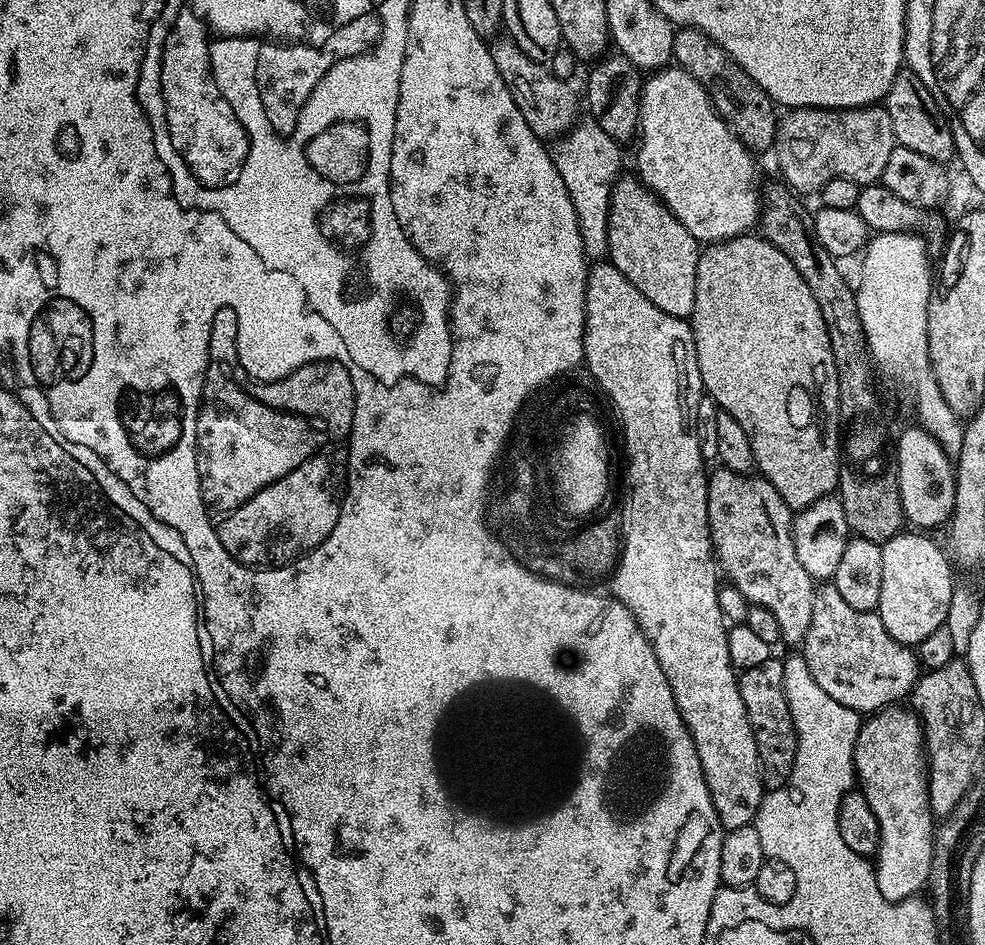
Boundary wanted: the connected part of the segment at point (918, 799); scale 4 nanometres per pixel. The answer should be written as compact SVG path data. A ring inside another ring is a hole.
M889 706L880 711L884 716L896 716L896 720L900 720L900 744L908 740L908 752L904 752L904 748L900 748L900 752L888 752L888 756L884 756L888 764L884 764L884 768L876 768L876 764L872 764L872 768L868 768L872 776L858 784L880 823L880 844L874 855L874 871L878 894L891 904L911 899L925 887L934 831L934 817L928 798L924 728L914 711L904 716L907 709L904 706Z

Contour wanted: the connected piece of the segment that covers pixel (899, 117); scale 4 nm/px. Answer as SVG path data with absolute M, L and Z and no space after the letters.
M911 74L897 76L886 97L886 107L890 122L894 122L897 145L914 150L914 154L922 154L935 164L947 165L956 156L956 148L949 117L944 117L940 102L930 94L930 90L926 90L926 82L922 82L922 78Z

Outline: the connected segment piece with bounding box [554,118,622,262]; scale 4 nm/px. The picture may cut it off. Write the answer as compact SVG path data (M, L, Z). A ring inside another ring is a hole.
M591 118L581 119L557 144L560 145L556 152L554 148L556 169L558 174L562 174L562 182L566 182L566 190L574 202L574 214L578 214L584 255L592 262L603 261L608 254L608 215L612 187L622 172L621 145Z

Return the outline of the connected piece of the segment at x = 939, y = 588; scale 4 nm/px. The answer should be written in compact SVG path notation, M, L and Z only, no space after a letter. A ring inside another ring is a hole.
M904 530L904 531L901 531L897 535L887 537L887 539L885 539L883 541L883 544L882 544L882 594L880 595L880 607L878 609L878 611L880 613L880 617L882 618L882 622L886 626L886 630L888 631L888 633L891 634L891 636L893 636L895 638L895 640L897 642L899 642L899 644L906 644L906 645L909 645L909 646L915 646L915 645L920 644L922 642L922 638L926 638L926 634L931 634L933 630L938 630L939 628L945 627L945 620L948 616L948 611L950 610L950 602L952 601L952 593L954 591L954 583L952 584L952 568L951 568L950 565L948 565L948 562L950 563L950 560L949 560L949 557L946 555L946 552L945 552L946 557L944 557L943 550L940 549L939 546L936 545L934 541L927 540L927 538L924 537L924 536L927 536L927 535L917 534L915 531L912 531L912 532L907 532L907 530Z

